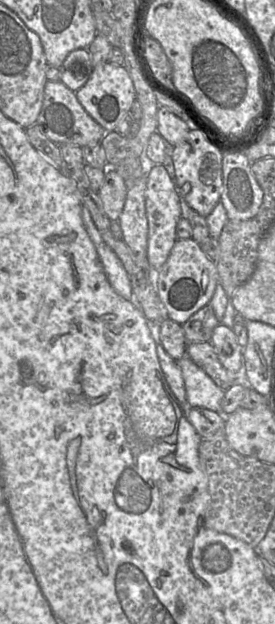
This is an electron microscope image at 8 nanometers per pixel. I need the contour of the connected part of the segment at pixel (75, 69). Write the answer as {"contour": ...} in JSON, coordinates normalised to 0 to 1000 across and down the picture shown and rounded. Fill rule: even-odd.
{"contour":[[[280,79],[247,87],[222,106],[222,130],[276,147],[313,135],[338,114],[320,79]]]}

